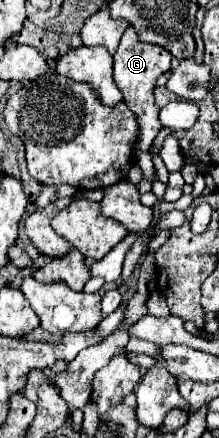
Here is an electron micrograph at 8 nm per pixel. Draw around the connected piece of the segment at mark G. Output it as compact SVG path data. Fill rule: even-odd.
M129 27L123 37L121 37L121 45L117 49L117 53L113 55L113 77L115 83L119 87L119 91L123 93L123 101L125 105L135 113L137 123L139 123L139 139L137 139L137 157L145 151L149 151L153 139L157 137L161 123L159 123L159 109L153 101L153 91L155 91L155 81L159 79L159 75L167 73L171 69L171 53L163 51L163 47L159 45L151 45L151 43L143 43L139 41L137 33L133 27Z

